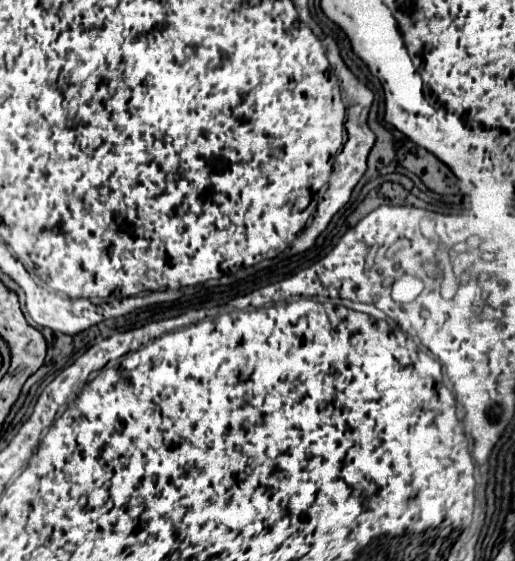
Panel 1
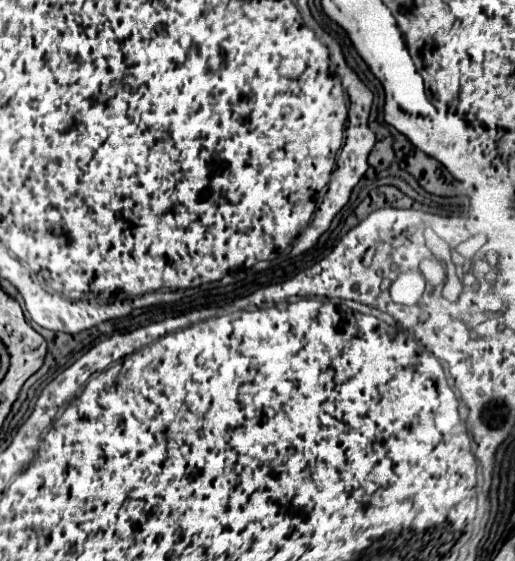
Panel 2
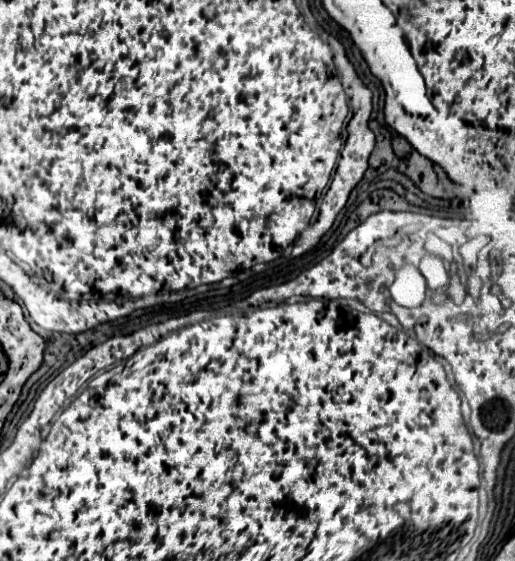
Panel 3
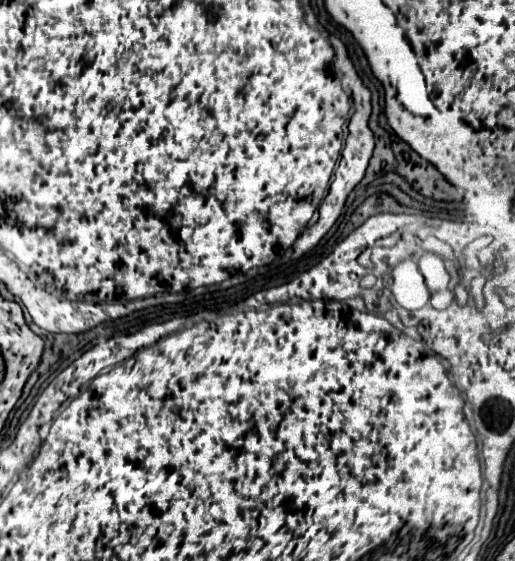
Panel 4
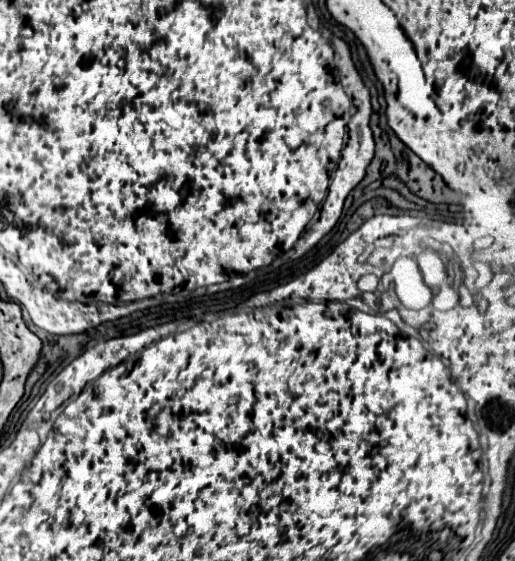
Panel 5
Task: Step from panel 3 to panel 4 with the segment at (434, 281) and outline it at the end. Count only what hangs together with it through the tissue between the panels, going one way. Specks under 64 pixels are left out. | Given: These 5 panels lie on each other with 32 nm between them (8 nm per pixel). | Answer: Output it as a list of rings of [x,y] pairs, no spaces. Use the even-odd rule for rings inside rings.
[[[426,252],[420,260],[418,260],[418,266],[420,266],[420,272],[426,280],[426,286],[436,292],[436,290],[442,290],[448,286],[450,282],[450,276],[446,272],[446,266],[444,266],[444,260],[432,252]]]

